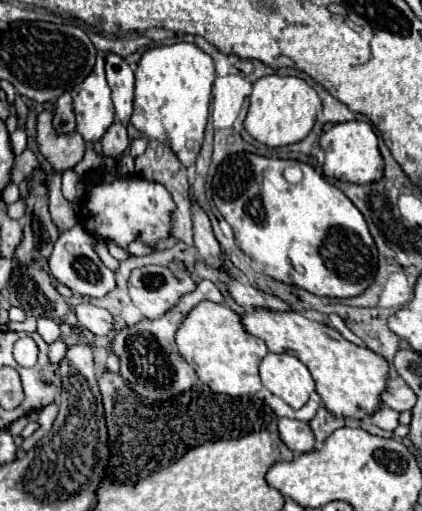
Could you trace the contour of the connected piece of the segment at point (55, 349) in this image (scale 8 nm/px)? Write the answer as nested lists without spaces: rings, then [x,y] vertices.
[[[57,339],[55,343],[49,345],[49,361],[53,365],[57,365],[63,359],[63,349],[67,349],[67,345],[63,343],[63,339]]]

